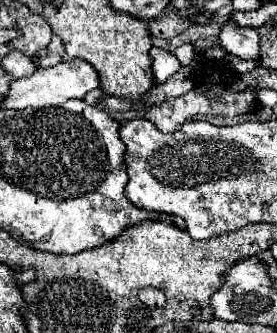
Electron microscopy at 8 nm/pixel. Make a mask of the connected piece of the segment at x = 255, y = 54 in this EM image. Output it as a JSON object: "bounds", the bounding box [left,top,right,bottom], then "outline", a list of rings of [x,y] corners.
{"bounds":[219,20,259,60],"outline":[[[225,20],[221,24],[219,42],[229,54],[233,54],[241,60],[257,60],[259,58],[259,34],[255,28],[239,26],[233,20]]]}

